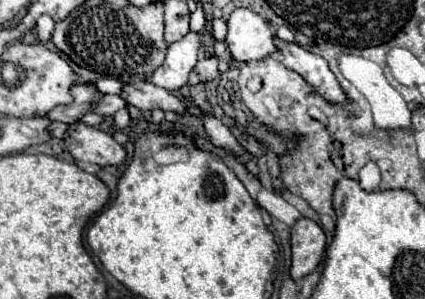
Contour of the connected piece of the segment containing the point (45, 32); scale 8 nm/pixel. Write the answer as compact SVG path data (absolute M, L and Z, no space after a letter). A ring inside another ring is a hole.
M41 16L37 20L37 26L35 26L39 42L49 42L51 40L51 34L53 34L53 28L55 28L55 22L49 16Z

